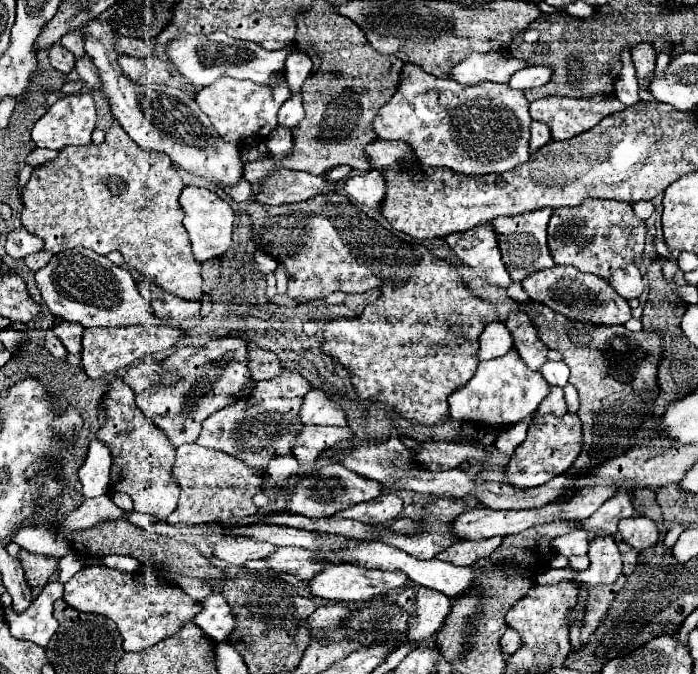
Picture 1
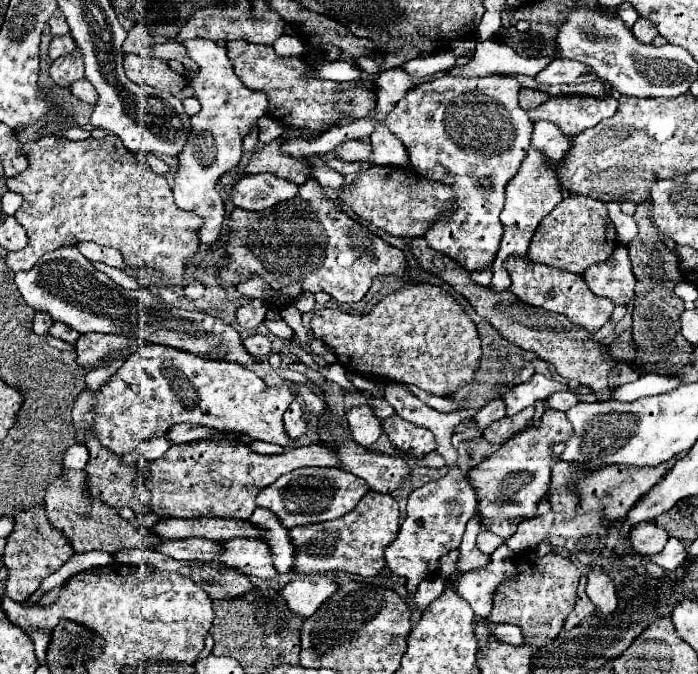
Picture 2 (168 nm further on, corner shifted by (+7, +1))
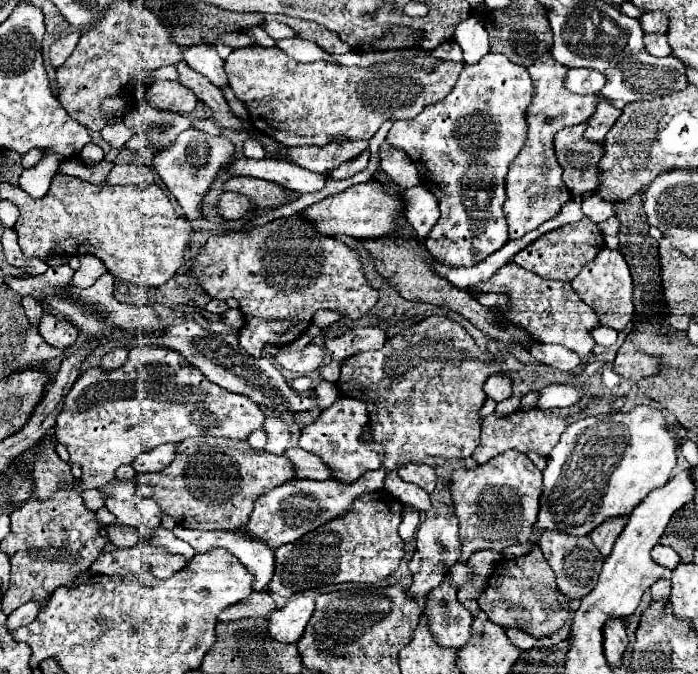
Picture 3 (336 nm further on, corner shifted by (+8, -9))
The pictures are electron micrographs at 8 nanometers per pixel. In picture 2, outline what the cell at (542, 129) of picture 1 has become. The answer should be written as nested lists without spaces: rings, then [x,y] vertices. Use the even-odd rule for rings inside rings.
[[[536,122],[532,132],[532,146],[546,154],[550,160],[560,162],[566,150],[570,148],[570,138],[564,136],[558,126],[550,122]]]

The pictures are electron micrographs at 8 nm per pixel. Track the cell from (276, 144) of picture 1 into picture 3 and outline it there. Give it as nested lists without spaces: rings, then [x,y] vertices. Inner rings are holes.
[[[247,138],[247,140],[243,142],[243,154],[245,154],[247,158],[259,158],[259,160],[267,156],[265,150],[263,150],[263,146],[261,146],[261,142],[251,140],[251,138]]]

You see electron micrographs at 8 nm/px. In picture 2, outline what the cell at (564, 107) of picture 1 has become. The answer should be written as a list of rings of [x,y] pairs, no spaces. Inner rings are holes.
[[[558,96],[528,110],[532,122],[548,120],[560,128],[564,136],[574,136],[586,128],[596,126],[600,120],[614,116],[618,102],[612,96]]]

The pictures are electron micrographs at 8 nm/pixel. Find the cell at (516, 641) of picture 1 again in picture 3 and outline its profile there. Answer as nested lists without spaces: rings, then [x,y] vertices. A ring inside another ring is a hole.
[[[507,628],[505,634],[509,636],[509,640],[519,648],[519,650],[529,650],[537,644],[537,638],[533,638],[531,634],[519,630],[519,628]]]

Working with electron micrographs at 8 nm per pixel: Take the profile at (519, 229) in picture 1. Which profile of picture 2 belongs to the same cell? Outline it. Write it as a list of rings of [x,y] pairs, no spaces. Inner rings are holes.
[[[530,146],[528,150],[528,156],[524,158],[518,174],[508,182],[506,186],[506,204],[504,204],[504,210],[500,214],[500,220],[504,224],[504,236],[502,236],[502,242],[500,242],[500,248],[498,248],[498,254],[492,262],[492,270],[494,270],[494,278],[492,278],[492,288],[502,292],[502,290],[508,290],[510,288],[510,274],[508,270],[504,268],[506,264],[506,258],[508,256],[520,256],[520,258],[526,258],[528,256],[528,248],[530,248],[530,242],[532,242],[532,236],[538,228],[538,224],[542,222],[542,218],[546,214],[552,212],[552,208],[556,204],[562,202],[562,192],[560,192],[560,186],[558,186],[558,178],[554,176],[554,170],[550,168],[548,164],[548,158],[542,156],[540,150],[534,150]]]

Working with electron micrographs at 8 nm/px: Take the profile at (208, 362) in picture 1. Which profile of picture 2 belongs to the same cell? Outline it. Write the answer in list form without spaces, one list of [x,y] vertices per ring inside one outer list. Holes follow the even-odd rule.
[[[168,430],[162,434],[156,434],[154,438],[142,442],[142,446],[138,448],[144,454],[144,460],[158,460],[160,456],[164,456],[168,452],[168,448],[172,448],[172,442],[168,438]]]

